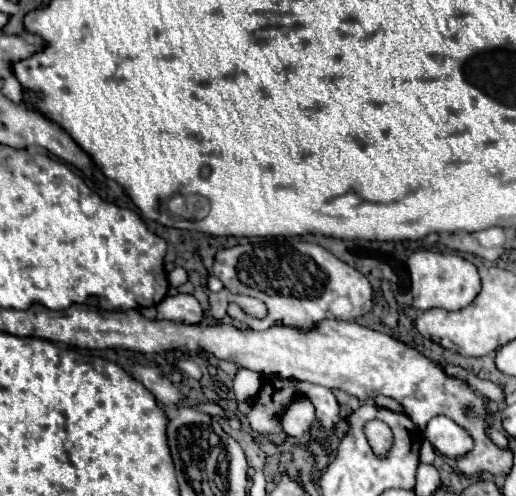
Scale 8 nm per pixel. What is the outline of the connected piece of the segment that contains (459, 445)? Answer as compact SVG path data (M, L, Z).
M435 416L423 430L425 440L429 440L437 452L449 458L457 458L473 448L473 440L447 416Z

